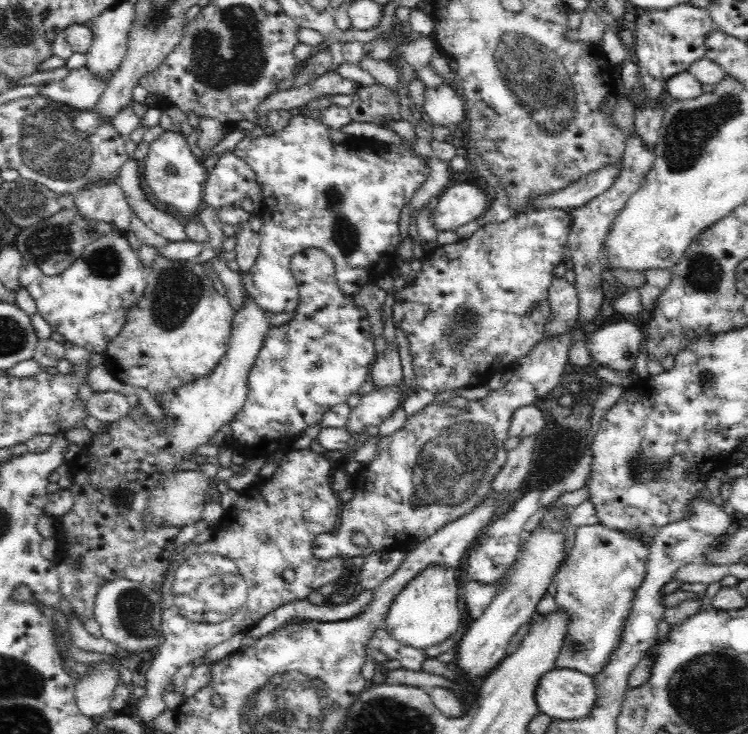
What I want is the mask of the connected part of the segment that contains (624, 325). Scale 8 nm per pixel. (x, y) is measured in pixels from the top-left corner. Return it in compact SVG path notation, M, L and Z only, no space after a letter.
M630 321L600 326L583 342L593 362L612 370L631 371L641 353L642 332Z

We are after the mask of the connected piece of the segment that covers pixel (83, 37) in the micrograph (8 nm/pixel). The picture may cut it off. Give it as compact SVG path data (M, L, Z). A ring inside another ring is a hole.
M80 24L66 26L52 42L52 54L67 61L74 52L88 52L92 42L90 27Z

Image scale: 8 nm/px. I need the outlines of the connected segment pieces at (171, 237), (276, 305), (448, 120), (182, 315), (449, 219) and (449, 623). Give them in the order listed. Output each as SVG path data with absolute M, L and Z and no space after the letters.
M129 159L120 168L117 180L132 216L142 220L147 228L167 238L170 243L186 240L185 226L182 222L174 213L158 206L150 197L143 182L141 164L141 161Z
M304 114L293 116L288 125L279 133L270 136L262 136L262 138L244 138L232 152L237 158L245 162L249 170L256 176L256 183L259 185L256 193L262 193L262 210L256 213L262 218L262 228L257 232L260 239L259 253L257 261L252 268L242 274L243 291L249 296L258 309L267 312L292 312L298 306L298 286L294 276L292 275L290 263L295 254L301 253L307 248L321 248L325 250L334 263L335 278L338 287L344 295L355 296L355 293L364 286L364 284L373 282L377 277L384 276L388 264L392 260L384 260L384 258L393 258L397 256L396 248L400 244L400 231L398 222L400 222L400 212L404 204L409 203L417 189L428 179L430 175L429 162L425 166L425 162L416 156L413 150L394 145L387 146L385 143L368 143L363 139L347 139L342 143L334 143L330 140L330 128L326 125L312 119L312 117Z
M444 82L437 89L428 89L425 97L424 110L435 125L464 124L464 101L458 90Z
M158 252L146 270L145 280L146 287L140 300L128 308L124 326L106 344L102 355L103 365L116 380L122 384L146 388L154 394L168 392L172 388L201 379L218 366L229 345L235 312L228 299L214 289L212 280L196 259L170 260Z
M472 183L454 184L440 194L438 204L430 213L434 229L456 231L460 226L476 221L489 208L485 192Z
M432 565L418 573L390 602L383 622L385 632L403 646L424 651L432 646L440 646L456 635L460 622L458 591L462 587L454 578L454 569Z

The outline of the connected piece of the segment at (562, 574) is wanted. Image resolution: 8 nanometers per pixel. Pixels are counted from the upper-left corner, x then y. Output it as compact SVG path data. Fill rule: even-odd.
M600 523L589 527L578 527L575 534L574 547L569 552L566 561L559 566L555 576L556 593L554 596L557 608L567 610L572 619L555 668L570 668L593 676L606 667L610 656L618 649L622 628L630 615L635 592L645 579L645 564L650 542L643 540L637 532L636 534L620 532Z

